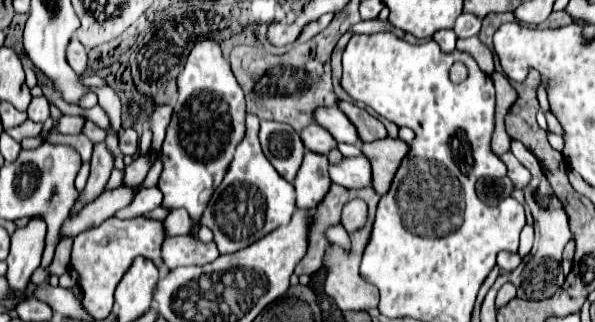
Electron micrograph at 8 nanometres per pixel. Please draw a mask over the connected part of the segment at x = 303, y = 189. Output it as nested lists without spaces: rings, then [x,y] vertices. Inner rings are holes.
[[[306,153],[304,161],[294,177],[296,207],[310,209],[320,203],[320,197],[328,191],[328,159],[318,153]]]

